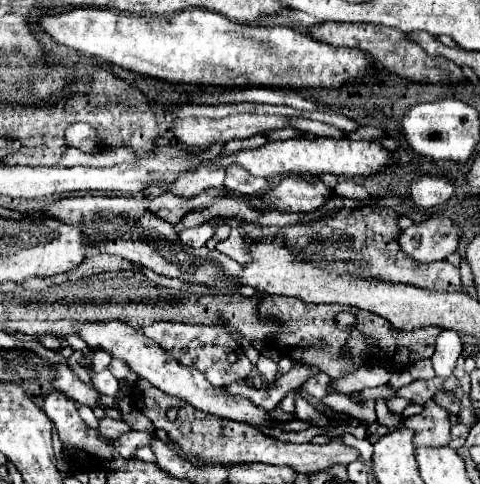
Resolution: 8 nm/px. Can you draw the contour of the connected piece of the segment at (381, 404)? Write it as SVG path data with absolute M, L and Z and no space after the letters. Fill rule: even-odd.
M376 400L376 421L384 426L395 426L398 424L398 420L400 420L400 416L398 414L392 414L388 405L387 400Z

